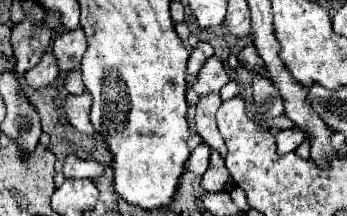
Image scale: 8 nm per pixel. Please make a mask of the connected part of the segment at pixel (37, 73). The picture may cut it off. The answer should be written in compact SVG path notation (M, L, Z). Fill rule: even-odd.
M45 52L41 62L31 68L29 72L25 72L25 82L33 88L33 90L39 90L39 88L45 88L49 86L59 74L59 68L55 66L55 58L53 58L53 52Z

